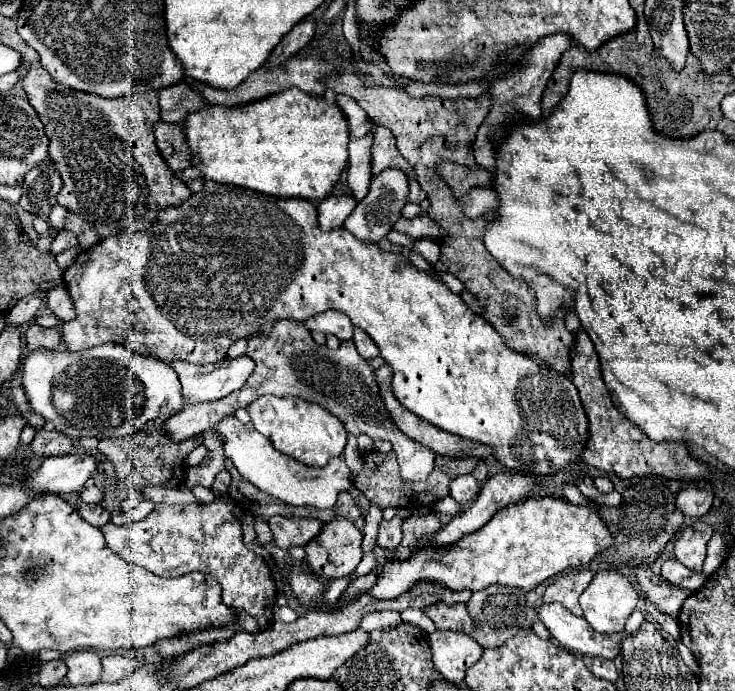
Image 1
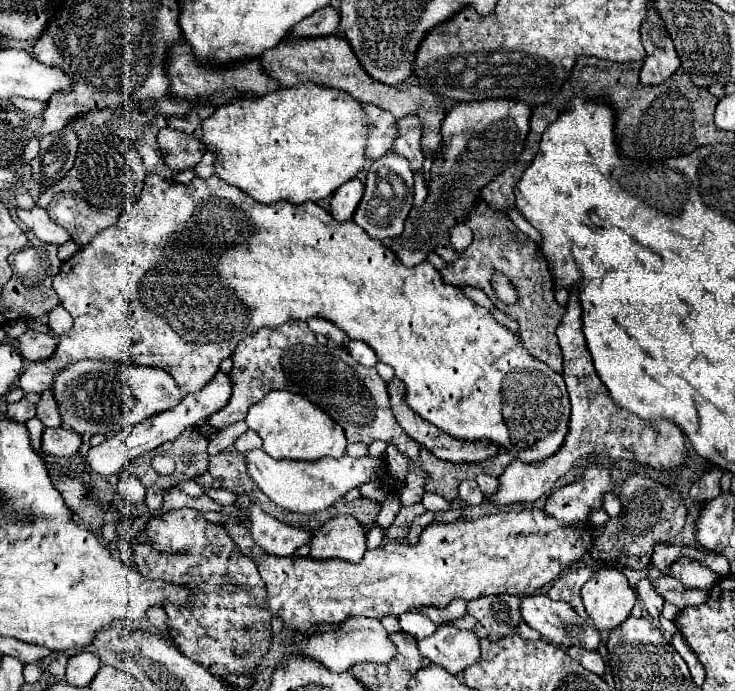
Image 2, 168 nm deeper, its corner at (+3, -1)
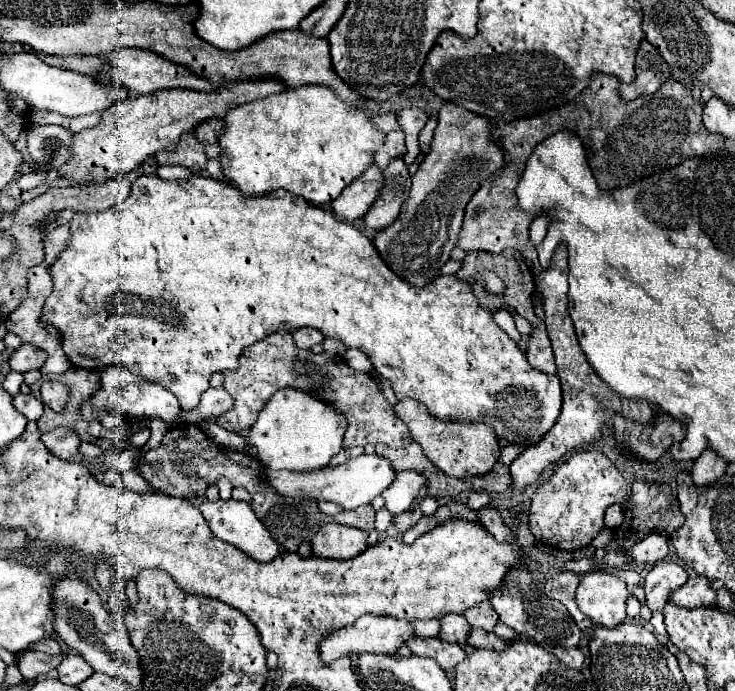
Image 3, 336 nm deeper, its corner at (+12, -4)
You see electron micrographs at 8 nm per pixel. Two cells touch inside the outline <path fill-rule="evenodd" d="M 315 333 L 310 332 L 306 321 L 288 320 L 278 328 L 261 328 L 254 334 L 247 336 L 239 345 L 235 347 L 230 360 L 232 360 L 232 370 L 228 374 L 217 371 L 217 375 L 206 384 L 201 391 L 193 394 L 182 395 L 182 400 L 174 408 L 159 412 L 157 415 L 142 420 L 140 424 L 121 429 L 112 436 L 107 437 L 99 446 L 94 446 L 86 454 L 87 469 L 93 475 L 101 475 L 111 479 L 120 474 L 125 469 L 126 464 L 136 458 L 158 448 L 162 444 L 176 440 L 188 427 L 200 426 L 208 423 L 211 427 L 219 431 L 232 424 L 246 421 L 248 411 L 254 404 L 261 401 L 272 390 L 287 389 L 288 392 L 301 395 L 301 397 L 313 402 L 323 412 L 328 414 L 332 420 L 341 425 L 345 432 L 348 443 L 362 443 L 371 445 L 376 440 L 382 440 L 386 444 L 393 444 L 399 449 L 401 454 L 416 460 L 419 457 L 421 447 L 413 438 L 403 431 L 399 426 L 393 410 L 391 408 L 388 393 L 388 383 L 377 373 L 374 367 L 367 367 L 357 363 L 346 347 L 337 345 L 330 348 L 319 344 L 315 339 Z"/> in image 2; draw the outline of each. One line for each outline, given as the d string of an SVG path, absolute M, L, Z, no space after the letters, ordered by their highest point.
M288 320L278 328L261 328L254 334L247 336L235 347L230 358L232 360L232 370L228 373L228 376L232 385L232 393L229 402L223 409L209 416L206 423L219 431L231 427L232 424L246 421L249 409L267 396L269 392L287 389L288 392L301 395L301 397L313 402L332 420L341 425L348 443L371 445L376 440L382 440L388 445L393 444L401 454L416 460L422 446L417 444L399 426L391 408L388 383L381 379L377 369L357 363L351 358L351 354L346 347L337 345L330 348L327 345L319 344L315 335L315 333L310 332L306 321Z
M217 371L217 375L201 388L201 391L182 395L181 402L174 408L159 412L149 419L142 420L140 424L130 426L130 428L121 429L121 432L116 432L107 437L99 446L94 446L94 448L88 450L86 454L87 469L90 469L93 475L101 475L109 479L111 479L111 474L114 474L113 477L117 476L117 474L123 472L126 464L135 459L136 456L152 452L158 446L176 440L188 427L198 427L206 423L209 416L227 405L231 393L232 385L228 374Z

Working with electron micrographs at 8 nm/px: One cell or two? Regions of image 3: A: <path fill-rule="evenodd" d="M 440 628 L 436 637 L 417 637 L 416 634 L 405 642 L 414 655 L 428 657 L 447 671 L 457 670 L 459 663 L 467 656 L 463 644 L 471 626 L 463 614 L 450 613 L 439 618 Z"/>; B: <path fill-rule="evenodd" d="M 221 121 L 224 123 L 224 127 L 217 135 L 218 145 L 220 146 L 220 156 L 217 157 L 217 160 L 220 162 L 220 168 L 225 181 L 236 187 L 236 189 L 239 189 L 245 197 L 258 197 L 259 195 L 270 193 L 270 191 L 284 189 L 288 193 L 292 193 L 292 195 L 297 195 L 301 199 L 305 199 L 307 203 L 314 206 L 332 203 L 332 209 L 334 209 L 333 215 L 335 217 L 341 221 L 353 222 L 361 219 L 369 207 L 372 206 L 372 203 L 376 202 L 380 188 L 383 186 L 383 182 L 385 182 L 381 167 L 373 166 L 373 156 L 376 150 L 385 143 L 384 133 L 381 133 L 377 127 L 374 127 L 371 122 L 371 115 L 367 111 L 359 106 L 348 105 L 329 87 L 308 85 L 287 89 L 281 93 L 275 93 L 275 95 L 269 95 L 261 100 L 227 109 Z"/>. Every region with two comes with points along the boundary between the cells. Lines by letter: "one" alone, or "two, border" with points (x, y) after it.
A: two, border (437, 635), (443, 640), (452, 643), (457, 642), (462, 645)
B: two, border (372, 166), (356, 177), (330, 202)

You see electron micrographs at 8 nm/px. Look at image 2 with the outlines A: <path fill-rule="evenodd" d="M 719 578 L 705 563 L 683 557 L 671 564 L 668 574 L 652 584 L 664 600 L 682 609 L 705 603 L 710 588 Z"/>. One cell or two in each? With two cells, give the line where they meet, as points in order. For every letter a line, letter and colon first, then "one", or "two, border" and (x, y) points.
A: two, border (667, 575), (678, 579), (686, 586), (707, 587), (709, 589)

